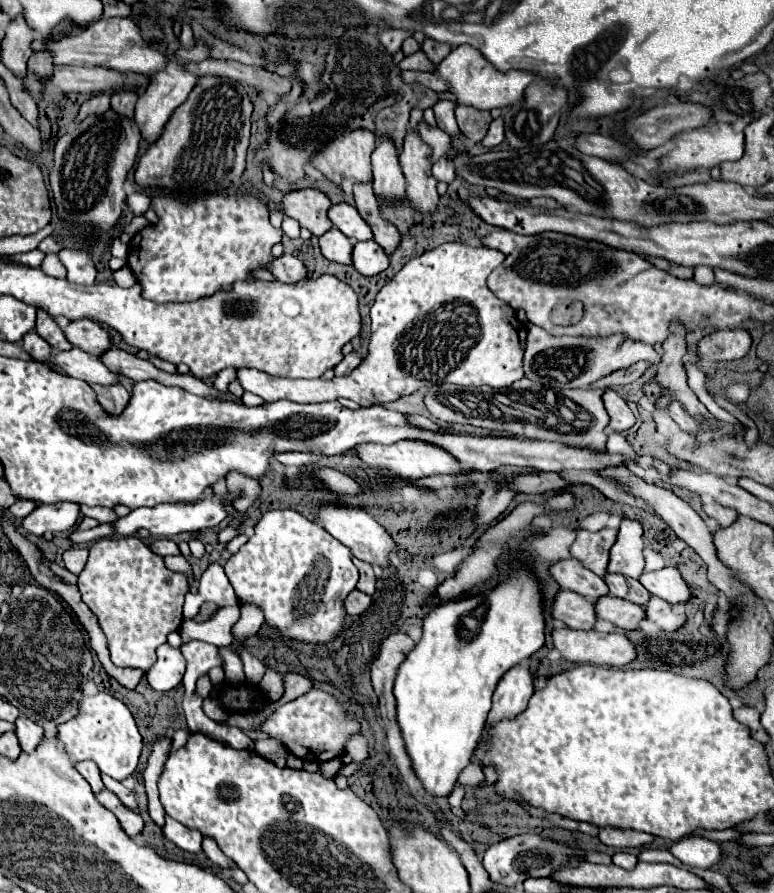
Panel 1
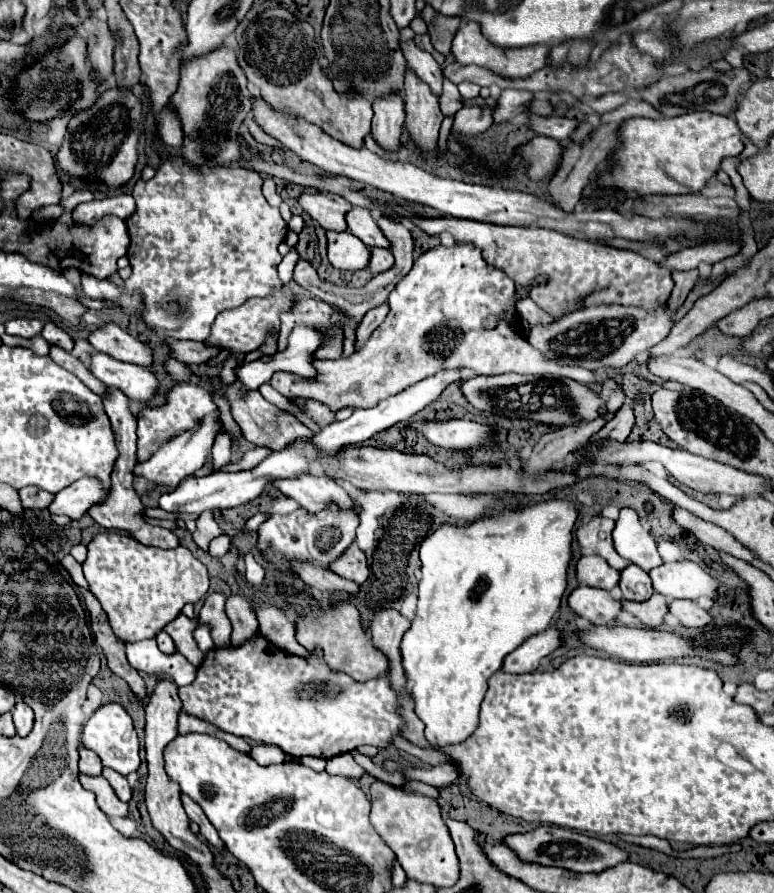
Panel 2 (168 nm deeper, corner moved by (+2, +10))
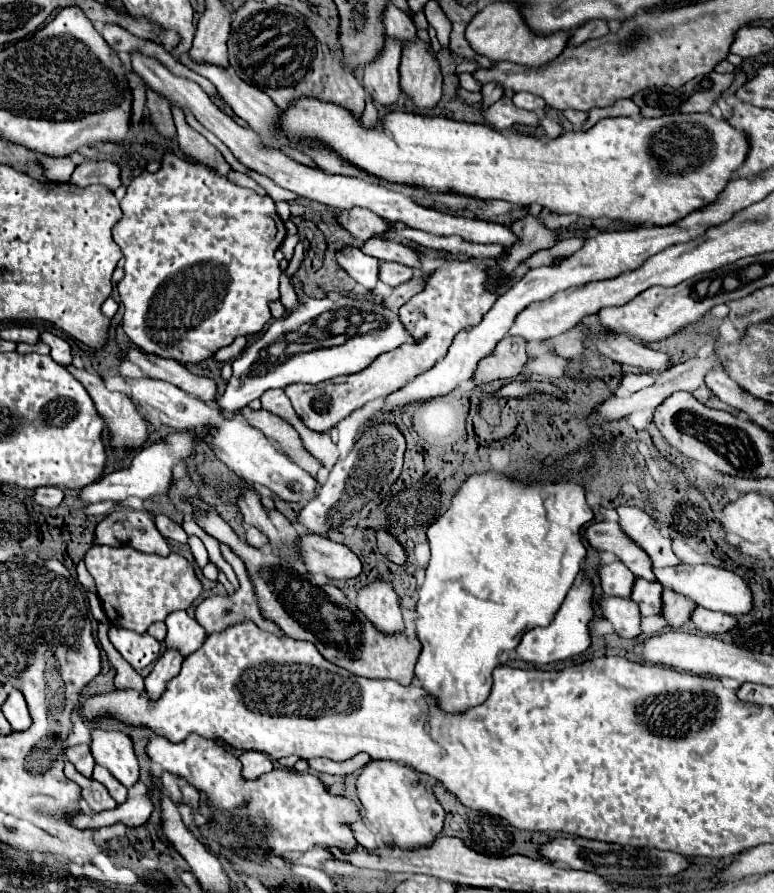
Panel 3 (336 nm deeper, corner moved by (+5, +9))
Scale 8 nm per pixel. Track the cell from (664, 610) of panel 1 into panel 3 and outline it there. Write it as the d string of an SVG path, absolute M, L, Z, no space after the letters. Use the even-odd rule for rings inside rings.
M695 608L691 620L695 622L695 628L705 632L705 634L723 634L727 630L735 628L737 618L723 614L723 612L711 612L707 608Z

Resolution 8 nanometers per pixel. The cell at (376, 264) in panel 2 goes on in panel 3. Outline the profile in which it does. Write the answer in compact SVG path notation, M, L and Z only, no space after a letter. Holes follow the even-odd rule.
M383 262L381 264L379 280L389 284L389 286L399 286L411 278L413 278L413 270L403 266L403 264L395 264L395 262Z

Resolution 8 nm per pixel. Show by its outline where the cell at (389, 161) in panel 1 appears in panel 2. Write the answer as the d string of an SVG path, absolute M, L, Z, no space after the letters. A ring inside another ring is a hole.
M400 95L374 99L374 119L372 119L372 137L388 153L400 149L400 135L404 125L404 101Z

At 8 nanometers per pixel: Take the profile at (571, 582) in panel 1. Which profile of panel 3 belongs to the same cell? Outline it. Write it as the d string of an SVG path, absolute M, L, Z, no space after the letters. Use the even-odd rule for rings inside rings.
M613 562L613 564L605 564L599 572L601 576L601 588L607 596L621 596L621 598L629 598L633 584L635 584L635 574L631 570L627 570L627 566L623 566L623 562Z

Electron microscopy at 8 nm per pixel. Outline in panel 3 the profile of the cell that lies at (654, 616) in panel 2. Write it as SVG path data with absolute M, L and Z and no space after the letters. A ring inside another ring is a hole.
M673 590L663 592L663 618L669 626L679 628L691 620L691 610L695 610L695 602L683 594L675 594Z

